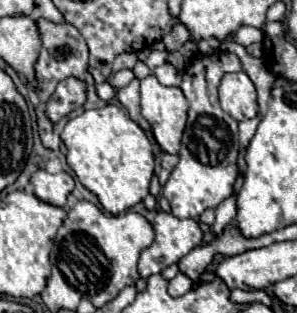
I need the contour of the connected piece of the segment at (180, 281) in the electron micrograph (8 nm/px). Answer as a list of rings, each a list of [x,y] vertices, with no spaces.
[[[177,273],[171,281],[169,281],[169,295],[171,297],[179,297],[183,293],[187,293],[189,289],[193,289],[193,281],[189,281],[187,275]]]

